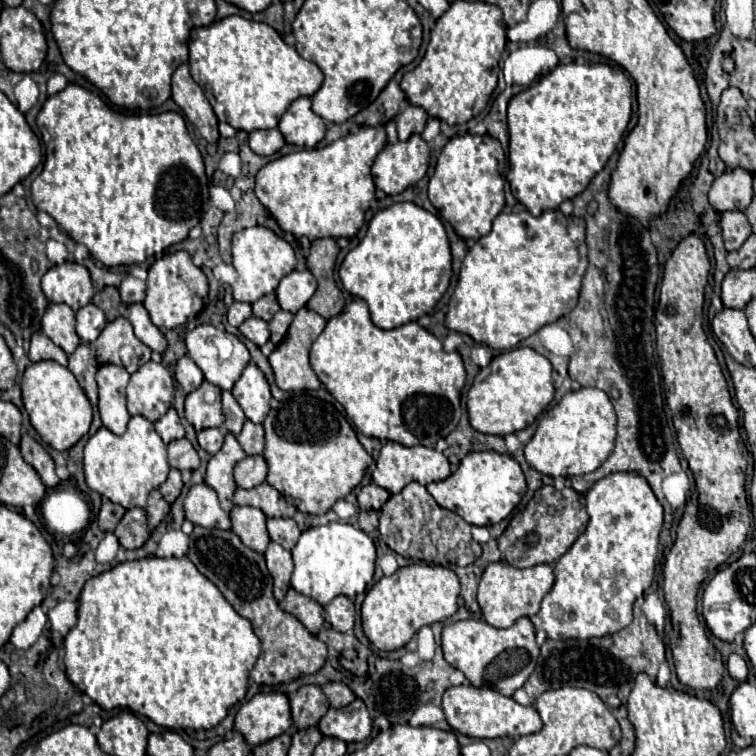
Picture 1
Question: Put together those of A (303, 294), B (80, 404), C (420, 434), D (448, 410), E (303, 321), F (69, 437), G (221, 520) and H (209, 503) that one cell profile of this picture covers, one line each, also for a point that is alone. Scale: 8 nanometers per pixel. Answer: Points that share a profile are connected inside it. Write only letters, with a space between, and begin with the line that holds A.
A
B F
C D
E
G H

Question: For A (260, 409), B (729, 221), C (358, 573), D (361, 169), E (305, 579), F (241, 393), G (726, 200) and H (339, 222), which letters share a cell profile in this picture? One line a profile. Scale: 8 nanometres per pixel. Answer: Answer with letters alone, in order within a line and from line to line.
A F
B
C E
D H
G

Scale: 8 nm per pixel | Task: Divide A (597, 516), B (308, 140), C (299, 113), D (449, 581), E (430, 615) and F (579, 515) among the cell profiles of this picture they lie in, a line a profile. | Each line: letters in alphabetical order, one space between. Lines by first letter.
A
B C
D E
F

